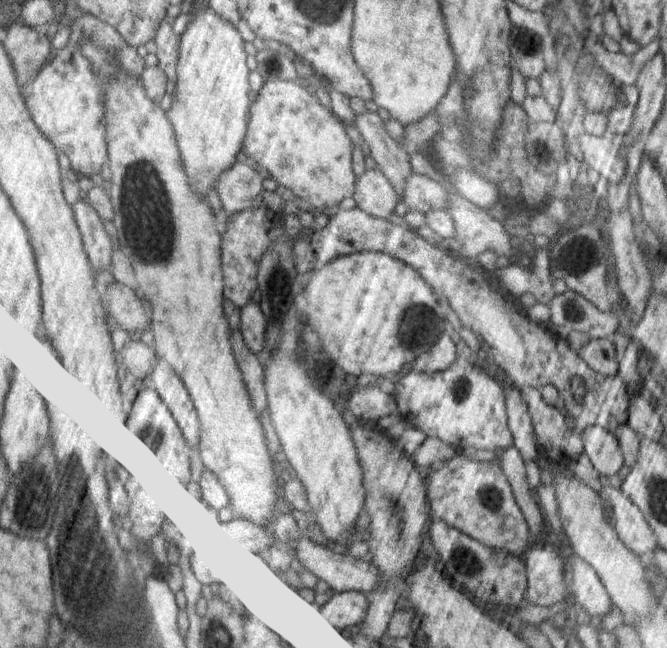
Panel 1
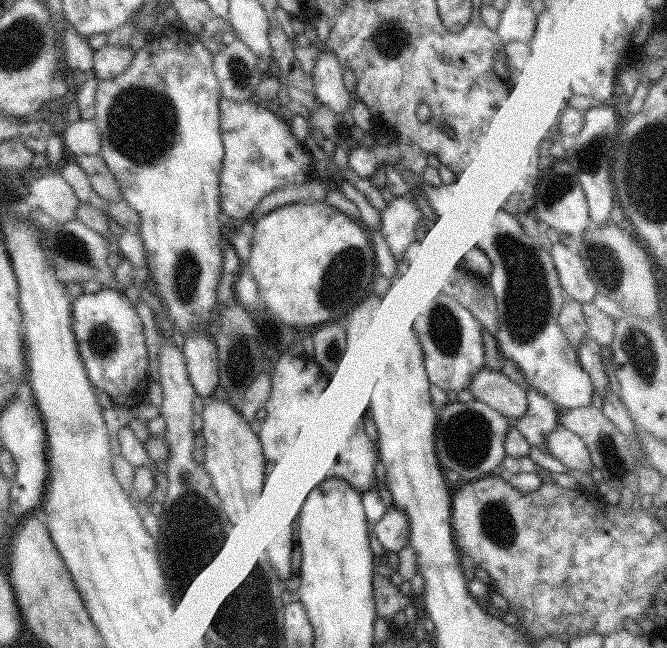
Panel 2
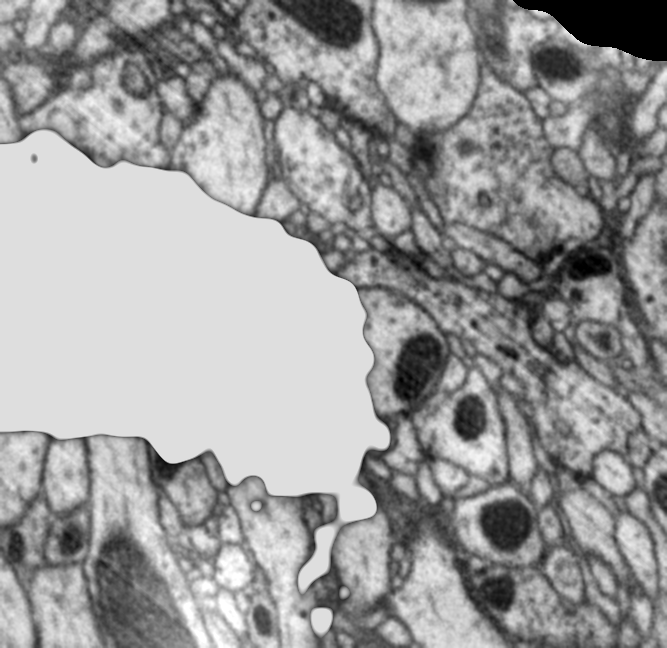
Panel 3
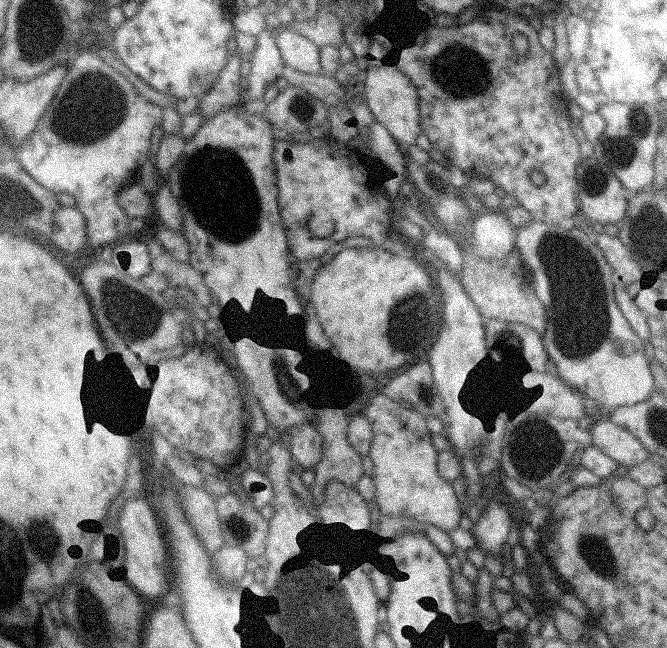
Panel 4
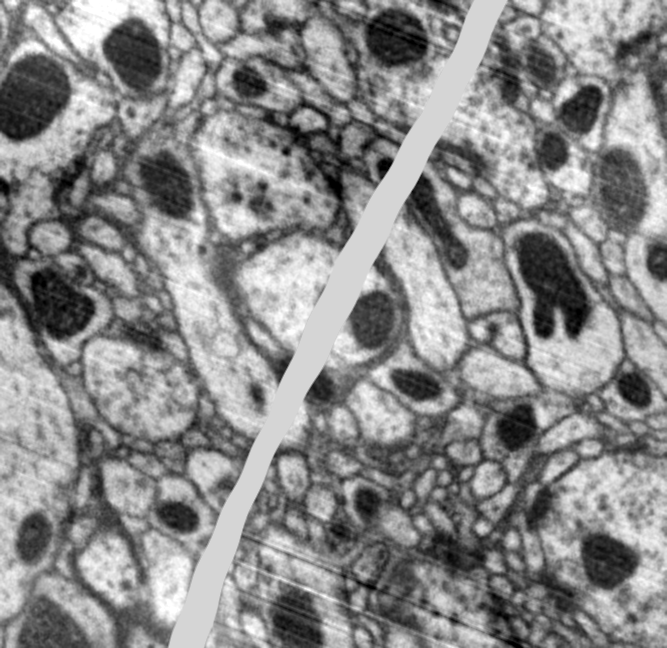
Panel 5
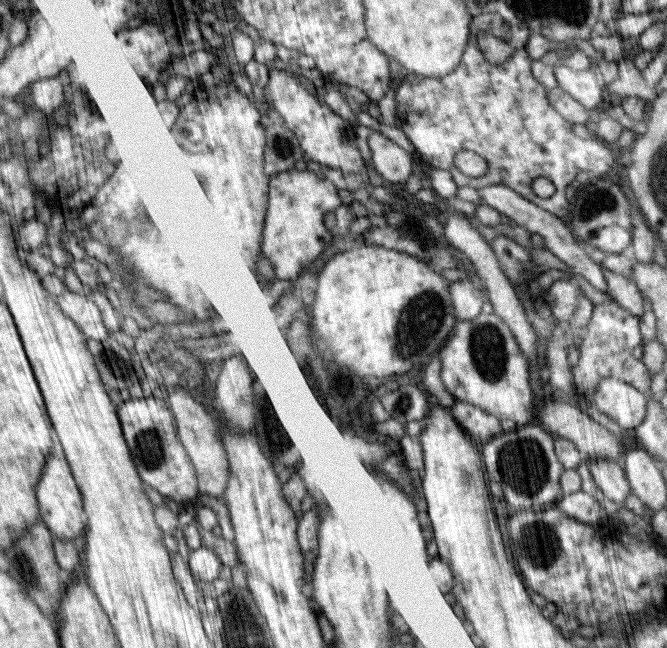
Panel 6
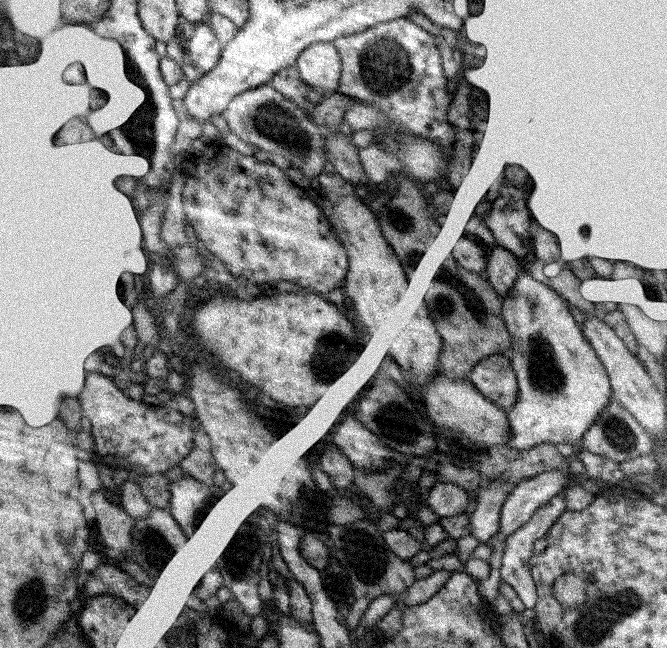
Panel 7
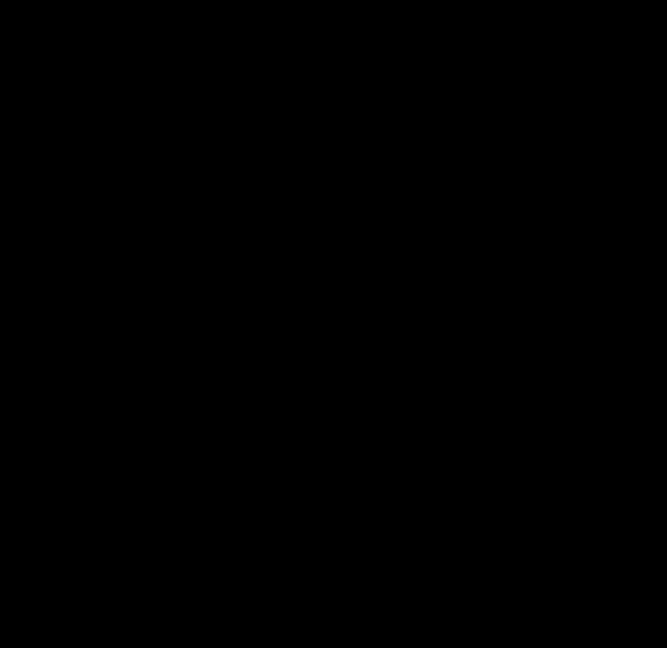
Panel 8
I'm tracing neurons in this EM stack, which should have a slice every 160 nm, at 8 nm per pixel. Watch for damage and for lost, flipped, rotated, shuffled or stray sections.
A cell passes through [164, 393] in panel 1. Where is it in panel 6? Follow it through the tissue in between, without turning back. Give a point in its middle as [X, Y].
[200, 432]

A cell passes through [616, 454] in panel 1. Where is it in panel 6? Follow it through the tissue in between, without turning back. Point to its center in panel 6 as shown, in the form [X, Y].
[626, 406]

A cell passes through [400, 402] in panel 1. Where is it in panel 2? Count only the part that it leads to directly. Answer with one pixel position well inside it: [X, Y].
[454, 353]

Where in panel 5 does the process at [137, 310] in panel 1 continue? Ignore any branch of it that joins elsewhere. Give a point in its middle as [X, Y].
[52, 237]

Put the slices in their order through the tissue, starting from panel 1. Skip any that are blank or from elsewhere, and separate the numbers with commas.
1, 3, 6, 2, 4, 5, 7

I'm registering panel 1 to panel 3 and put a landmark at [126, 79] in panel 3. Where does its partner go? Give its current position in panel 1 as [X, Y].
[110, 51]

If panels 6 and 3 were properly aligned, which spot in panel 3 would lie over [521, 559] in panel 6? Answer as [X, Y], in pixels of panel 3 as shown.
[498, 611]

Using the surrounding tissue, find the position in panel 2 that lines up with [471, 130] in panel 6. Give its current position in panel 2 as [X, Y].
[412, 72]

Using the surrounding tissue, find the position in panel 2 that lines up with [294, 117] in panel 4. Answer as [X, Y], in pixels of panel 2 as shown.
[235, 68]

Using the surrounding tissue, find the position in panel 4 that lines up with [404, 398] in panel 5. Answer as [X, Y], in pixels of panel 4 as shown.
[422, 408]

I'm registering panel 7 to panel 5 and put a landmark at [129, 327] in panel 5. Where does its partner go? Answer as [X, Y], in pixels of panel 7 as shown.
[134, 373]

